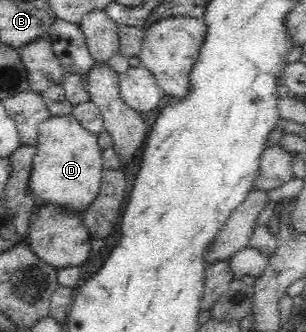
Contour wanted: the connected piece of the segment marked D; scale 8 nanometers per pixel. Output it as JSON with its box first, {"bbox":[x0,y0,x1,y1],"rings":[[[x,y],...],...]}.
{"bbox":[29,114,103,214],"rings":[[[73,114],[52,115],[39,124],[38,132],[37,153],[33,157],[33,171],[29,175],[30,189],[38,198],[39,205],[49,203],[66,211],[77,211],[82,214],[97,198],[103,180],[103,149],[99,145],[98,134],[85,129]]]}

